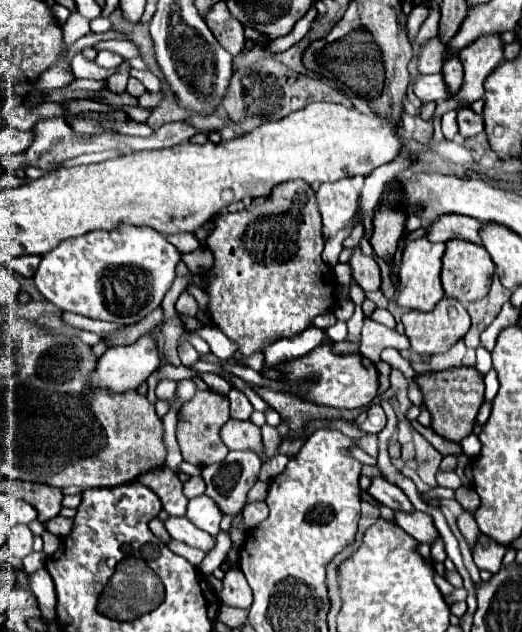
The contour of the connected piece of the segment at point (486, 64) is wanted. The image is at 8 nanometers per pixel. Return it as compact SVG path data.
M486 33L486 37L478 37L474 45L466 45L460 53L460 61L464 63L464 83L456 97L444 99L436 103L434 117L442 117L446 111L456 109L462 99L474 103L484 95L486 77L504 61L504 41L500 33Z

